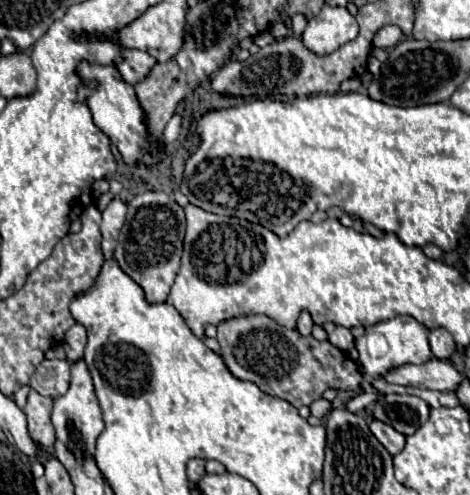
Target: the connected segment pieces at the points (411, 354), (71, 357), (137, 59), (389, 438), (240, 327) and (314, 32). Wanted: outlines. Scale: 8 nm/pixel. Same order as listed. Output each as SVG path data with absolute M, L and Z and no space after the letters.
M396 315L394 319L380 321L368 331L382 333L388 341L388 353L378 359L360 359L360 371L372 377L384 375L388 369L414 363L420 365L432 357L428 345L428 329L410 315Z
M72 325L62 341L62 347L66 351L66 359L70 363L76 363L82 359L84 355L84 347L86 347L86 329L82 325Z
M122 49L120 51L120 61L118 61L116 69L120 71L124 81L134 85L134 83L142 81L148 75L148 71L152 69L154 63L156 63L156 59L152 55L148 55L146 51Z
M372 421L370 423L370 431L386 447L386 451L390 455L396 455L396 453L400 453L404 449L404 435L398 433L396 429L392 429L390 425L386 425L382 421Z
M256 315L256 317L228 319L228 321L224 321L224 325L218 325L218 343L222 347L220 355L234 377L256 383L264 393L268 393L272 397L286 399L296 409L320 399L328 387L356 389L360 385L360 379L362 379L358 365L346 353L338 351L328 341L316 341L314 337L302 337L294 329L286 329L282 325L276 325L276 321L272 321L270 317Z
M324 5L322 11L308 21L306 31L302 33L304 45L318 55L336 51L340 45L356 39L358 23L346 7Z

